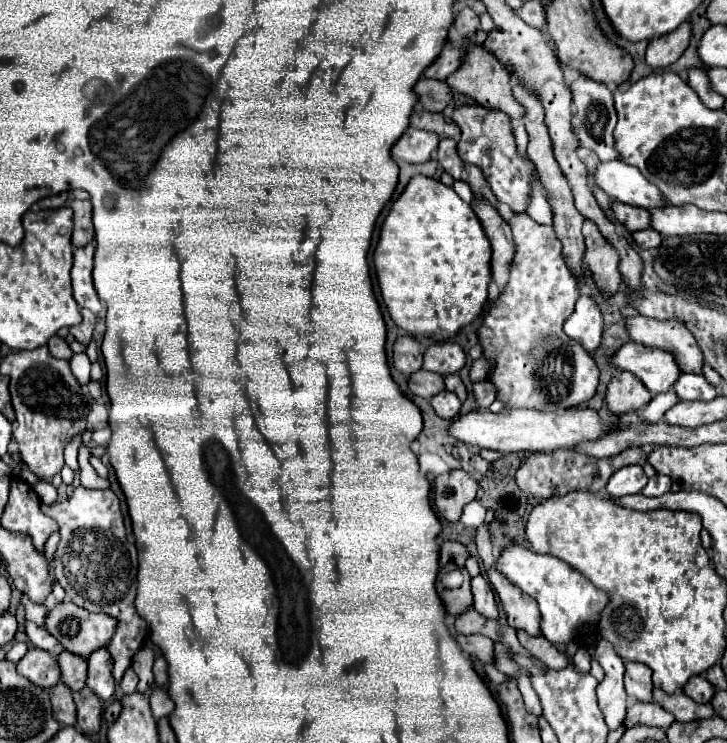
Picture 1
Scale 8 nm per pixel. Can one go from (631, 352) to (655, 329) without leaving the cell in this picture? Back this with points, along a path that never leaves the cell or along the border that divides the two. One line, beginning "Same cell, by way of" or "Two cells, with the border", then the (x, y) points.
Two cells, with the border (630, 341), (670, 352), (675, 357), (682, 373)

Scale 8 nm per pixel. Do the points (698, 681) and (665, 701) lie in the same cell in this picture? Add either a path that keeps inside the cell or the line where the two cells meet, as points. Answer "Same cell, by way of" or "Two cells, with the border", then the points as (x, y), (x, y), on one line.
Two cells, with the border (682, 689), (682, 691), (687, 696), (689, 696), (689, 698), (692, 698), (695, 702), (698, 702), (699, 704), (710, 703)

